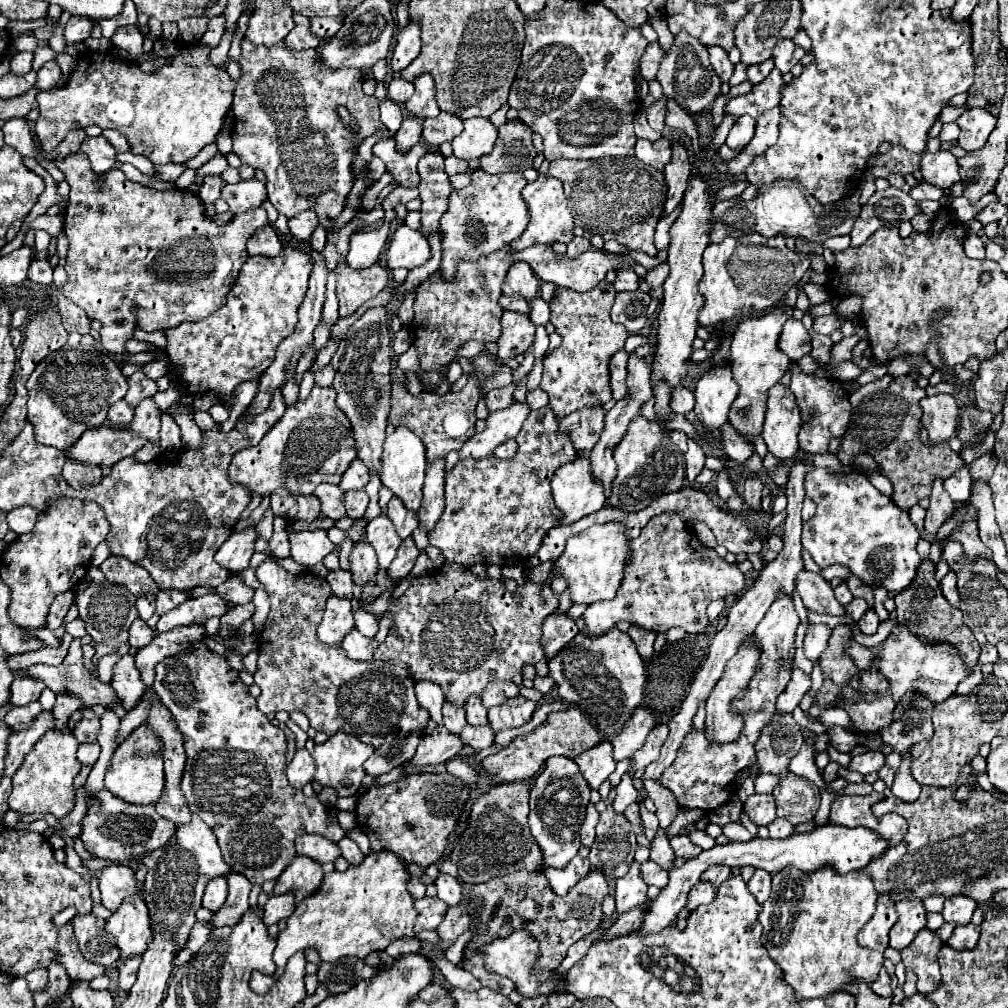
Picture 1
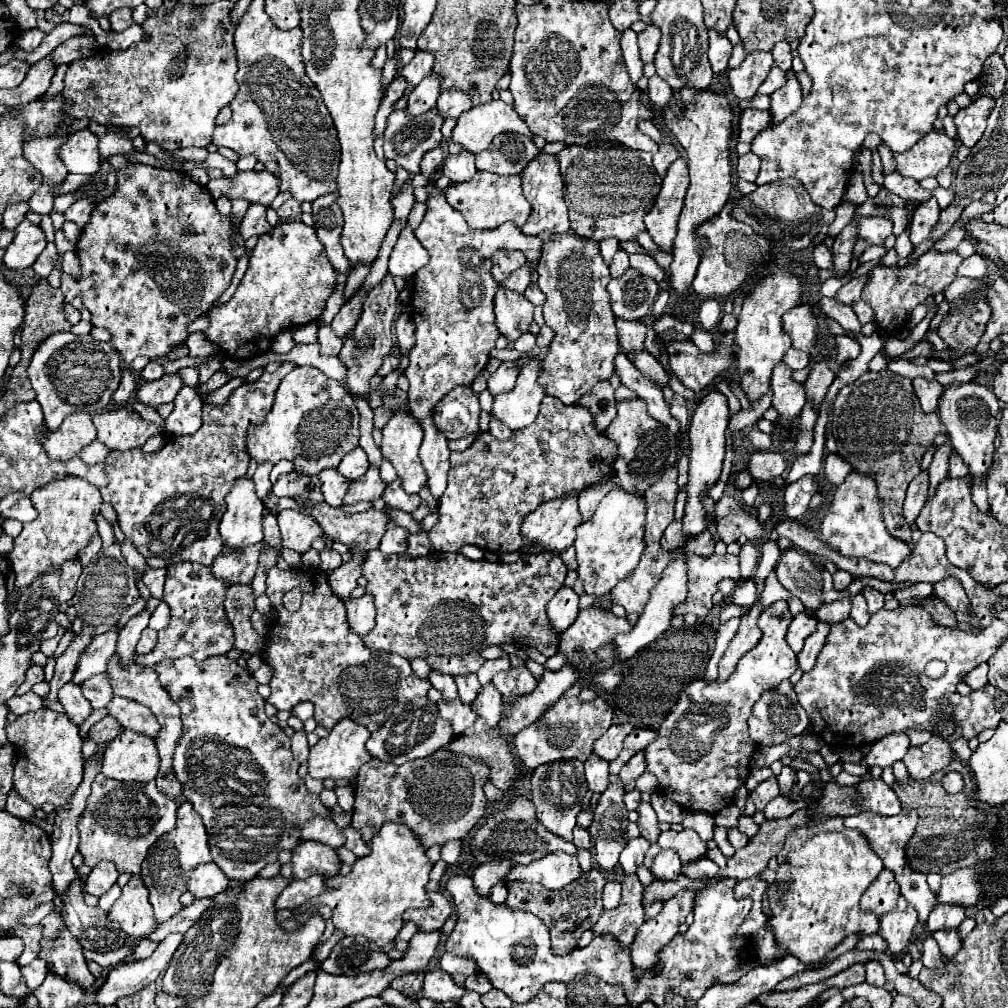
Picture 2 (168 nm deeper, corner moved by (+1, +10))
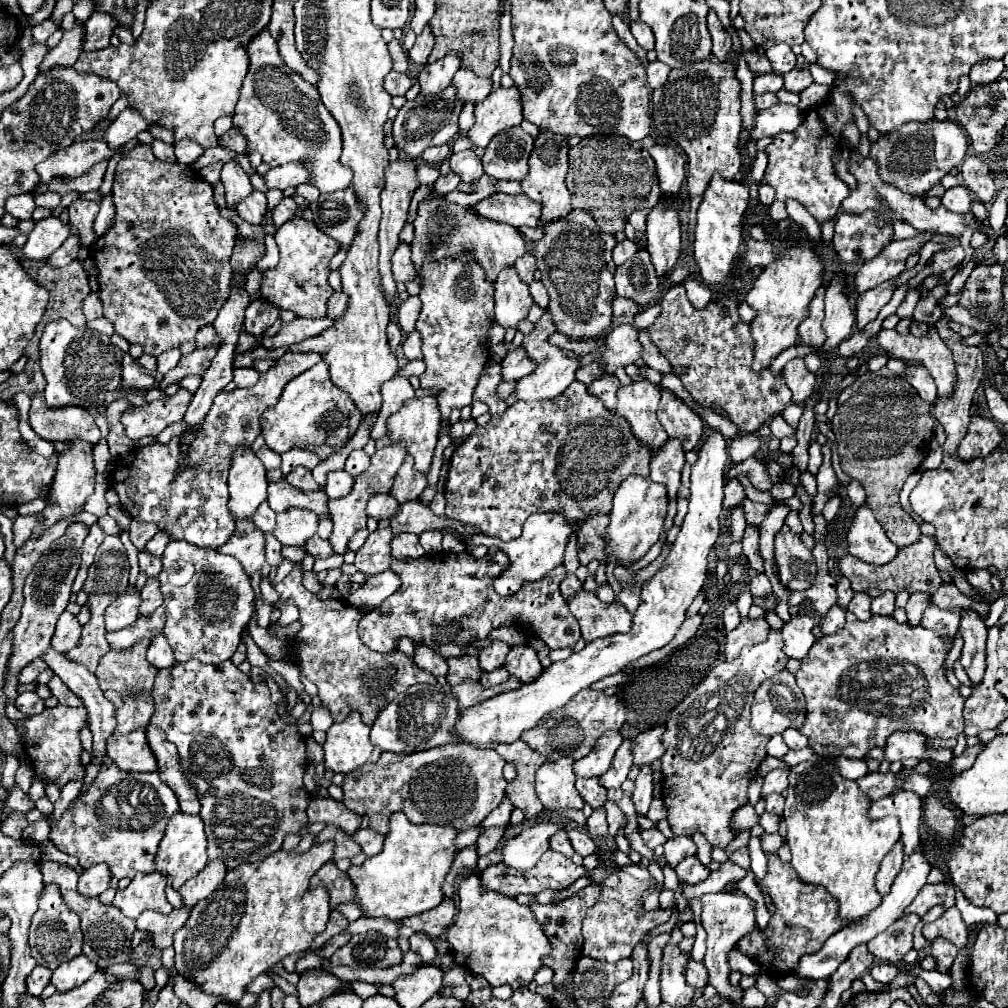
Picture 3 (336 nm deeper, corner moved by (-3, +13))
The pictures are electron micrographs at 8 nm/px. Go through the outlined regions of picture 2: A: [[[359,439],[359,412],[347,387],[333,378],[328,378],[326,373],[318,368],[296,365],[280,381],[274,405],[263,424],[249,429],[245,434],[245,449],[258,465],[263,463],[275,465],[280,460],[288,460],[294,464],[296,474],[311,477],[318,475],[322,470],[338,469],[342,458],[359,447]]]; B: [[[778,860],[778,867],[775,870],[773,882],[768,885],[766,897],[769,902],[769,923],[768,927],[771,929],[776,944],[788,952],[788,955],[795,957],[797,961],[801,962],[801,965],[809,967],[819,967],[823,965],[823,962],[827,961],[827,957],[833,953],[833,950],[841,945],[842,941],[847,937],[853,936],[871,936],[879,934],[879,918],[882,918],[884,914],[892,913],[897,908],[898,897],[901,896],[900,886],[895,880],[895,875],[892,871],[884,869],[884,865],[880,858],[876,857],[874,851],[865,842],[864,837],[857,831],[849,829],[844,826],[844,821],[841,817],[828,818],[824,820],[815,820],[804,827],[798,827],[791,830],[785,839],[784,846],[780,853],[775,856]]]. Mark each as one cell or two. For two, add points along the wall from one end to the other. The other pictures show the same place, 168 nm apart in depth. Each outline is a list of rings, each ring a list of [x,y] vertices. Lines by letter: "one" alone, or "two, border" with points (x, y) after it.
A: one
B: two, border (883, 868), (859, 899), (859, 908), (863, 912), (873, 913), (878, 918)

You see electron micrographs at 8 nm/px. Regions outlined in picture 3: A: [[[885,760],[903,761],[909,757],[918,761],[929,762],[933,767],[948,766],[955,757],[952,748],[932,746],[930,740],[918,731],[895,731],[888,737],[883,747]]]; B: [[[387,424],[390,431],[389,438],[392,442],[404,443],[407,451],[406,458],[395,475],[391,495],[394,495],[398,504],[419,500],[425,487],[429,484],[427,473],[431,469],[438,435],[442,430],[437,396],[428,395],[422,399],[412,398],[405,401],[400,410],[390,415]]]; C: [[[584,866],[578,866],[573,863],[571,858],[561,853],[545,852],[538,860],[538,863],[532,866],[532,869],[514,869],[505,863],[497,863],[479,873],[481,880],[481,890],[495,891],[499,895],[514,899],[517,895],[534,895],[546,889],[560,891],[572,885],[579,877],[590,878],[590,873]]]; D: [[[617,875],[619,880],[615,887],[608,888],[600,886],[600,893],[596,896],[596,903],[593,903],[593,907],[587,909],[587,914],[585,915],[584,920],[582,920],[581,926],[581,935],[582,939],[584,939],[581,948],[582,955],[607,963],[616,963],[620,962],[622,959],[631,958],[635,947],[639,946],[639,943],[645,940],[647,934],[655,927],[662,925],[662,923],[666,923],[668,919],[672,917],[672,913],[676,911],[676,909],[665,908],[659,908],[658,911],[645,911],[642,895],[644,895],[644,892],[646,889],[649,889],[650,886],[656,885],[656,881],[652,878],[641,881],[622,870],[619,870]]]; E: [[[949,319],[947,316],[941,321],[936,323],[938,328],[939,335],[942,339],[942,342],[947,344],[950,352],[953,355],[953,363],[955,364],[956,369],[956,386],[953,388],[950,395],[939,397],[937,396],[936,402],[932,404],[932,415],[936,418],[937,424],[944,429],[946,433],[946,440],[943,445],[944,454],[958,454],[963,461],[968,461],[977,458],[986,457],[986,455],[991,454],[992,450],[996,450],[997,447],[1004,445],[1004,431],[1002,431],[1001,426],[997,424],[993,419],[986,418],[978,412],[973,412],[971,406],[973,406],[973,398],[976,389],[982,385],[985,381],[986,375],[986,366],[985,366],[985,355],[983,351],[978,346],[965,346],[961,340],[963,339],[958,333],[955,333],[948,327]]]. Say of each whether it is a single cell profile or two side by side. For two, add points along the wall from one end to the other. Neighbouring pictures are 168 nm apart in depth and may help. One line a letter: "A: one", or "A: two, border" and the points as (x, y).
A: one
B: two, border (407, 455), (409, 454), (413, 458), (413, 465), (426, 474)
C: one
D: one
E: two, border (973, 412), (968, 419), (964, 435), (957, 444), (956, 452)

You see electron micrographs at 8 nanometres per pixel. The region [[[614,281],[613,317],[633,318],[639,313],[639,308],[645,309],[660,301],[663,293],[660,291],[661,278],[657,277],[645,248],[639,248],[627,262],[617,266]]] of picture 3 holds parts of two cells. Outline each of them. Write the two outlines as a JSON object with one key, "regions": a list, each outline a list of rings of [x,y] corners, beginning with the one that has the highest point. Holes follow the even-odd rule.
{"regions":[[[[645,248],[639,250],[622,265],[617,266],[614,274],[615,291],[617,295],[630,298],[639,305],[639,308],[647,308],[654,302],[660,301],[662,291],[660,291],[661,278],[657,277],[650,254]]],[[[613,294],[611,306],[613,317],[626,316],[627,318],[633,318],[639,313],[639,305],[634,300],[621,295]]]]}

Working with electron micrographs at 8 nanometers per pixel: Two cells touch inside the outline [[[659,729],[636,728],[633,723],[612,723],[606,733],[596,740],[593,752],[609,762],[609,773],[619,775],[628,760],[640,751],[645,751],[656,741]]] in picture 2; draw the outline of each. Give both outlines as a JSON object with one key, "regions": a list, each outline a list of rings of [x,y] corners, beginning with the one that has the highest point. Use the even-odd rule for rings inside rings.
{"regions":[[[[612,723],[606,733],[599,740],[596,740],[593,747],[594,754],[610,763],[611,760],[615,760],[619,756],[624,739],[634,730],[636,730],[636,727],[633,723]]],[[[643,727],[636,728],[634,732],[628,734],[627,738],[624,739],[623,748],[619,756],[609,763],[609,773],[619,775],[624,764],[628,763],[628,760],[640,751],[645,751],[645,748],[651,745],[652,741],[656,741],[658,734],[659,729]]]]}

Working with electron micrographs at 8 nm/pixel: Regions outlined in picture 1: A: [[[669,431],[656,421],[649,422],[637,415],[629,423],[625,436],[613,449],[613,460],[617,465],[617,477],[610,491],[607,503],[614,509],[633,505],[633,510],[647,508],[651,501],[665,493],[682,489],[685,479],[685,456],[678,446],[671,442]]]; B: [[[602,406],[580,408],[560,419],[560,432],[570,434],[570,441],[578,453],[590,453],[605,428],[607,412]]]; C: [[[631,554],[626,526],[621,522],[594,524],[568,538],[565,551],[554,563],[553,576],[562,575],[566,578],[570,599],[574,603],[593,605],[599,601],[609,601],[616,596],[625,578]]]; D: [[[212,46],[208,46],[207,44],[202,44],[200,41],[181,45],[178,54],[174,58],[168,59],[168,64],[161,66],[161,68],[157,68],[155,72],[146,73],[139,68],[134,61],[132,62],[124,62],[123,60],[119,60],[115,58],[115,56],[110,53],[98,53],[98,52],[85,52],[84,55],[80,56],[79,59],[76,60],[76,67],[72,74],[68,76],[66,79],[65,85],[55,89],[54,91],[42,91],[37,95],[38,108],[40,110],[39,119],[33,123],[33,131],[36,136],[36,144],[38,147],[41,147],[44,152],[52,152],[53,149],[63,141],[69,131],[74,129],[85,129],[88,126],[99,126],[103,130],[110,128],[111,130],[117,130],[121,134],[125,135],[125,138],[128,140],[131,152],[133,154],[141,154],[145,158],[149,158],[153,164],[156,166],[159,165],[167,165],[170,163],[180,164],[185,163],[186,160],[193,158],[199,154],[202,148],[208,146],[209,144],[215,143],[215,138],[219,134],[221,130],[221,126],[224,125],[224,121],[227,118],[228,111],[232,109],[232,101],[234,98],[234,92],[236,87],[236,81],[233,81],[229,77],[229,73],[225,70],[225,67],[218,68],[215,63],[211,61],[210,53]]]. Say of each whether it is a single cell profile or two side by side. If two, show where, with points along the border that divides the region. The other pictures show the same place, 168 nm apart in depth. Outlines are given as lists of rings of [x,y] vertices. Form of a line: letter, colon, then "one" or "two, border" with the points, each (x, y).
A: one
B: one
C: one
D: one

